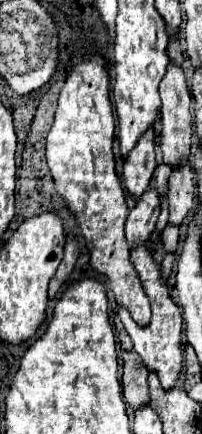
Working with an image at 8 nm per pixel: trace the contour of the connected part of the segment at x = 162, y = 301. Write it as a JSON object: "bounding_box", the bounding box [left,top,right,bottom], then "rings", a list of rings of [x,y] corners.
{"bounding_box":[119,246,183,390],"rings":[[[147,246],[135,248],[131,252],[131,262],[133,262],[133,268],[137,270],[137,274],[141,278],[141,288],[145,290],[145,296],[149,298],[149,304],[151,304],[151,310],[153,310],[153,318],[151,318],[151,324],[147,328],[141,328],[141,326],[137,326],[131,320],[127,310],[119,308],[119,316],[121,316],[123,326],[125,326],[131,342],[133,342],[133,350],[141,356],[143,364],[147,366],[147,370],[155,372],[159,376],[163,390],[171,390],[173,386],[177,386],[177,378],[179,378],[179,372],[183,368],[183,348],[181,348],[183,316],[181,316],[181,308],[171,300],[169,288],[161,282],[159,264],[153,262],[153,256],[147,250]]]}

